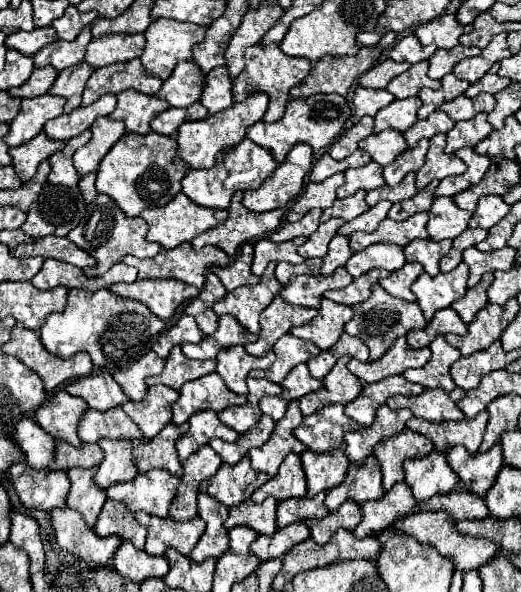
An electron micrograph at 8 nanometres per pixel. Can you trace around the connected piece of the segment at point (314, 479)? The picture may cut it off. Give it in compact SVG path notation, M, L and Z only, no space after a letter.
M344 446L326 454L316 454L312 450L306 450L300 454L300 458L308 480L308 496L326 492L346 480L350 460L344 454Z

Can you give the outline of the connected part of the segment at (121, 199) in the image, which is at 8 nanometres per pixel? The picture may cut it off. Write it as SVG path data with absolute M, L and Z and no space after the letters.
M156 132L146 136L124 134L120 142L114 144L112 150L104 156L98 168L96 190L110 196L128 218L140 216L140 212L146 208L168 204L182 190L180 180L190 170L190 166L176 156L176 148L178 144L172 136L162 136Z

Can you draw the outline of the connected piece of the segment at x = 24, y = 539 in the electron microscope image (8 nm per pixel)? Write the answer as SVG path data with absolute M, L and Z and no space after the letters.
M12 512L12 532L10 532L10 542L16 548L22 548L28 552L32 564L30 564L30 574L44 572L44 550L42 550L42 538L40 538L40 528L38 522L22 512Z

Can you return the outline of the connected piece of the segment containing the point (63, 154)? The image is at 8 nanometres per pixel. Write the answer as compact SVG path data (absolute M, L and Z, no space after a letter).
M86 130L80 136L68 140L62 150L58 150L56 154L50 156L50 168L52 168L48 174L50 184L60 184L60 186L76 186L78 184L80 174L72 166L72 154L76 148L84 146L88 140L90 140L90 132Z

